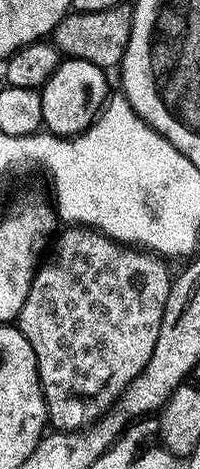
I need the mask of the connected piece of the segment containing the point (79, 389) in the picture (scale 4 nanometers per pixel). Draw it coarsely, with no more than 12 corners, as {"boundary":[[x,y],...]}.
{"boundary":[[71,226],[17,327],[50,423],[90,428],[149,366],[173,272]]}

